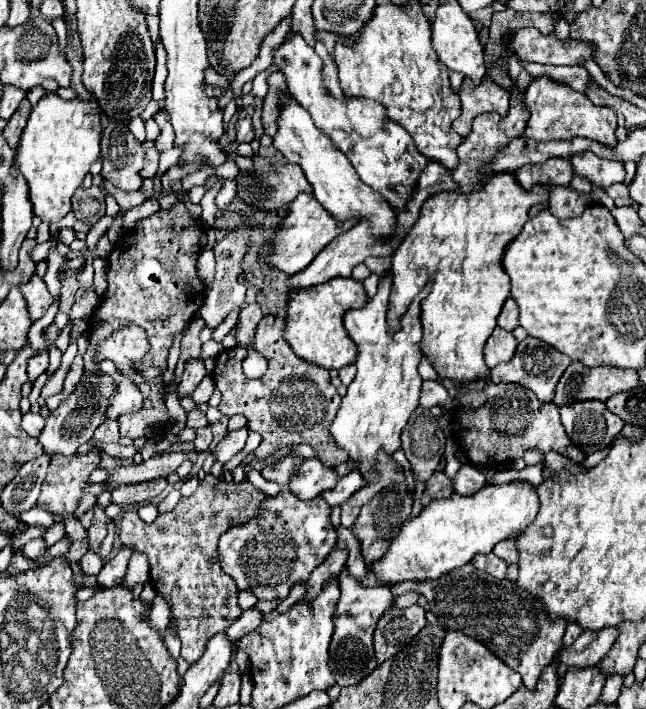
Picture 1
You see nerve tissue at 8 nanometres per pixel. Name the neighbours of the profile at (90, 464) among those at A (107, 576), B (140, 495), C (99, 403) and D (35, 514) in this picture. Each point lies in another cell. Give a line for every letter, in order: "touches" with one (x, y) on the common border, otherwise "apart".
A: apart
B: apart
C: touches (64, 456)
D: touches (44, 510)

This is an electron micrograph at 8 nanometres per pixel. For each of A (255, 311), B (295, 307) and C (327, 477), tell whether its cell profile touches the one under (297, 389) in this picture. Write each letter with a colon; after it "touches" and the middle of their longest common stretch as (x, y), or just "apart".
A: touches (256, 331)
B: touches (294, 351)
C: touches (322, 464)

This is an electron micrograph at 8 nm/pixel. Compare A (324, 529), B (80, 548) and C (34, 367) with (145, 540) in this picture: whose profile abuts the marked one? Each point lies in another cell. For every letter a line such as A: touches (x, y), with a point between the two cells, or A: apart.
A: touches (225, 532)
B: apart
C: apart

